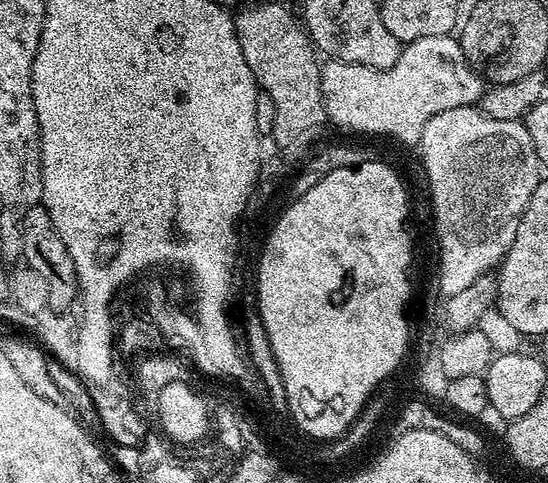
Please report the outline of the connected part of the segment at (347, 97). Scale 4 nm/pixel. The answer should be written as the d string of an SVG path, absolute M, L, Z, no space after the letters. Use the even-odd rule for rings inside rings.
M455 34L422 37L401 50L392 67L367 67L341 59L321 62L322 101L329 124L360 135L389 135L400 143L419 144L426 121L446 109L474 107L486 84L460 47Z

